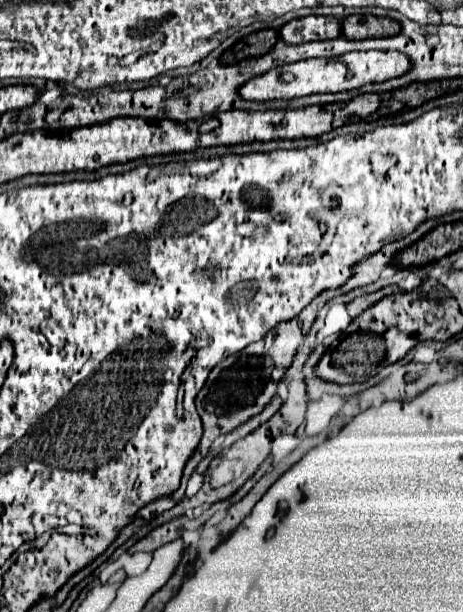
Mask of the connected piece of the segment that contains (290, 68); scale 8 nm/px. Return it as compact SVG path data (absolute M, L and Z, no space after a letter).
M351 51L341 57L331 59L305 59L287 63L267 73L249 79L237 89L241 99L247 101L271 101L271 99L293 99L311 93L337 93L347 89L357 89L367 83L379 83L409 71L409 59L399 51Z

